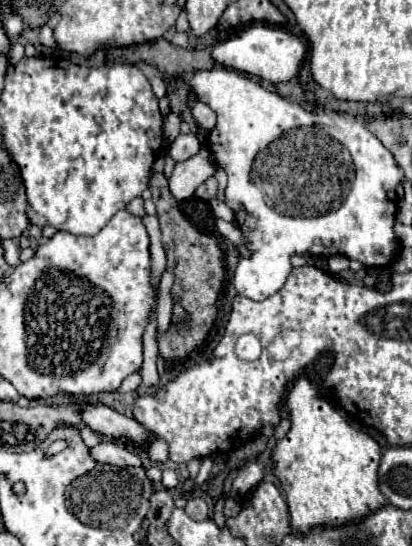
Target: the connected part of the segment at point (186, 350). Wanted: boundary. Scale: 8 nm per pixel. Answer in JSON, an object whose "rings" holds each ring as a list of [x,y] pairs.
{"rings":[[[151,173],[151,191],[153,191],[153,203],[157,207],[157,217],[161,223],[163,247],[167,253],[167,271],[175,275],[171,291],[181,299],[183,307],[191,313],[191,329],[185,331],[185,335],[179,335],[173,329],[169,329],[165,335],[159,337],[157,341],[159,355],[163,357],[163,361],[183,361],[205,343],[205,339],[217,325],[217,299],[225,284],[224,253],[215,235],[201,233],[179,211],[177,199],[173,199],[167,179],[163,175]]]}

